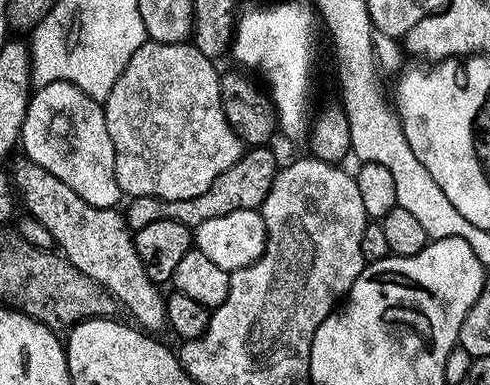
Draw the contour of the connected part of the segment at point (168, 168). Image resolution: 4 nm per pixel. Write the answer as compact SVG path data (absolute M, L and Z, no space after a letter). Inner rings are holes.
M146 41L125 64L125 68L117 76L113 88L109 92L107 101L102 103L103 115L105 116L105 128L109 128L109 140L113 140L115 149L115 179L120 191L124 195L128 194L128 199L137 198L164 198L170 202L184 202L190 198L201 196L221 176L221 172L228 170L237 159L243 157L245 153L245 143L239 139L234 128L227 122L227 117L223 111L223 101L221 100L221 88L219 87L220 71L215 70L216 63L207 58L190 41L178 42L177 44L161 44L160 42Z

